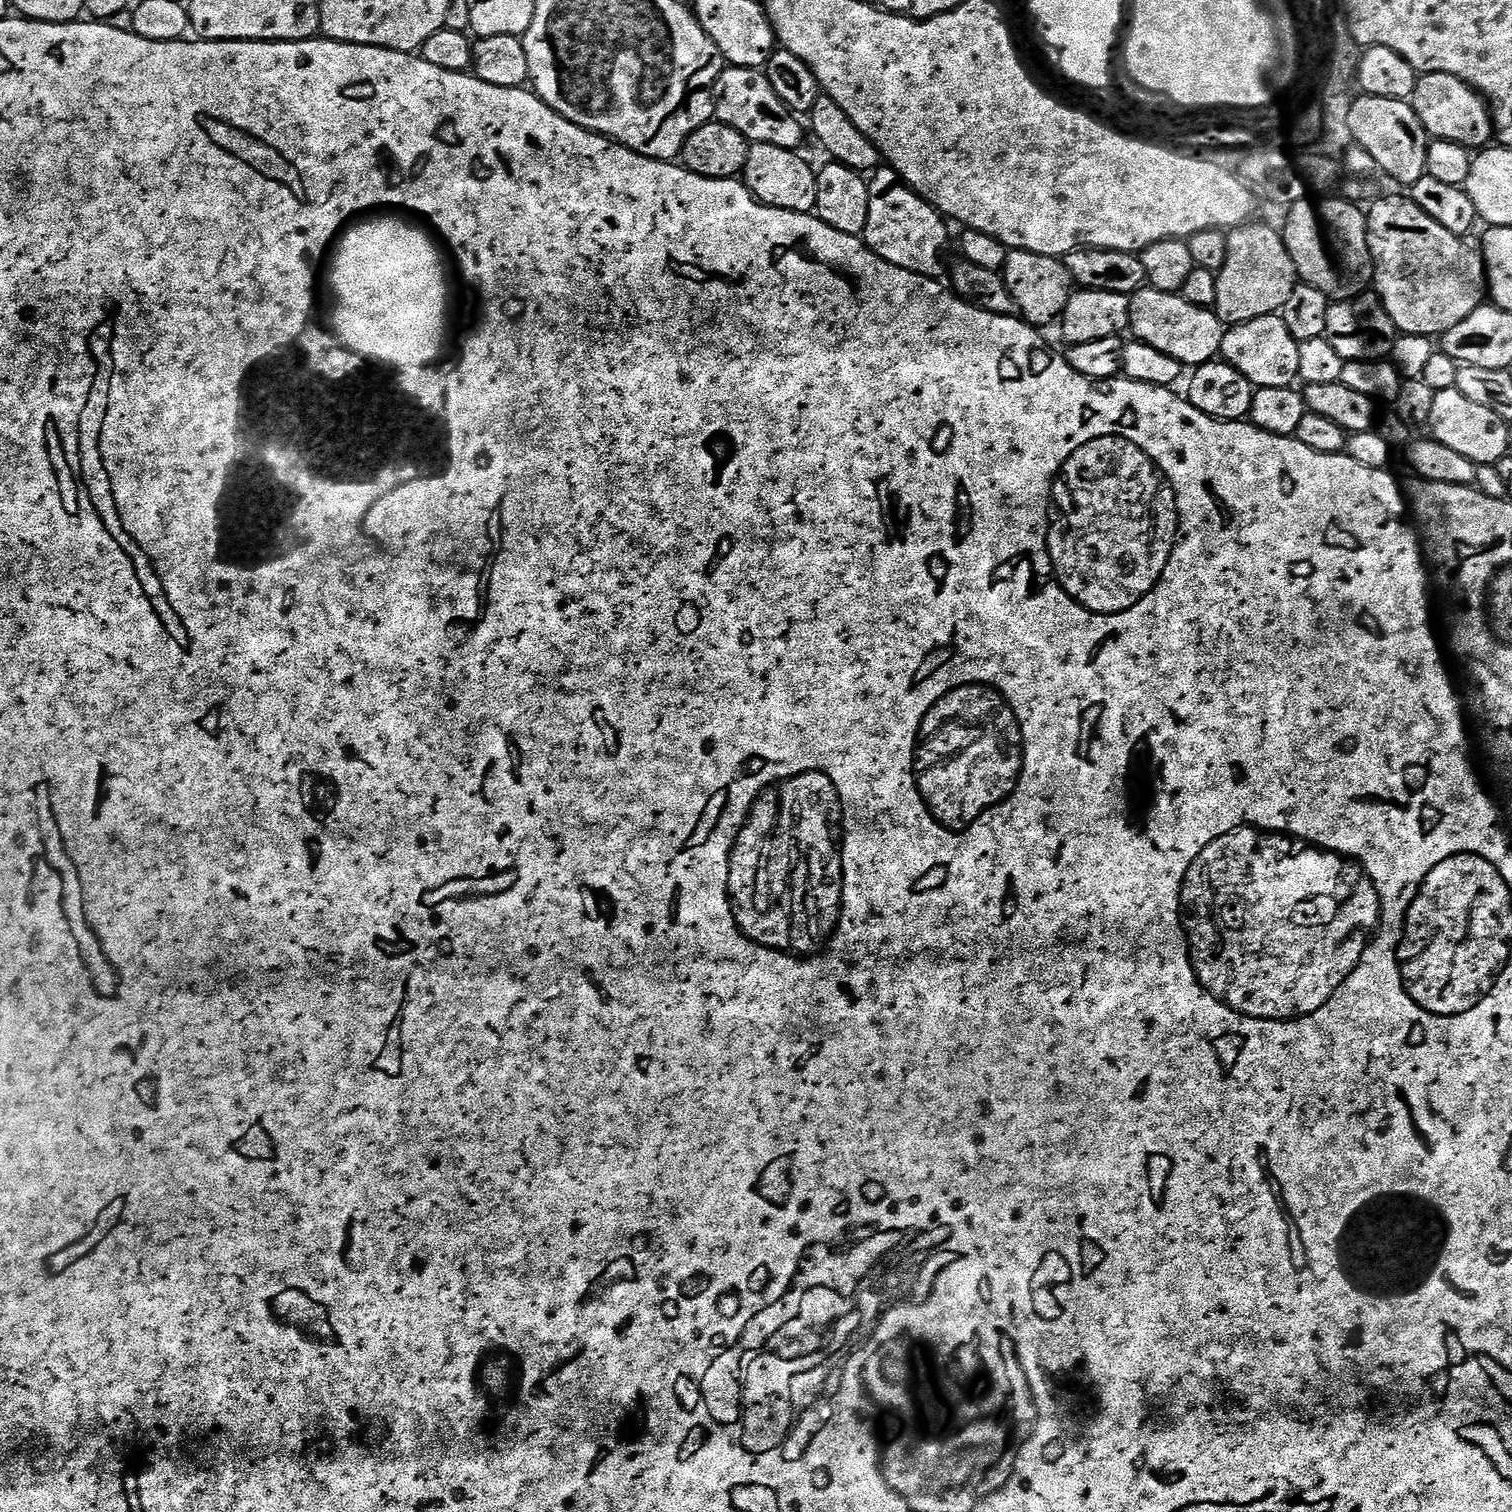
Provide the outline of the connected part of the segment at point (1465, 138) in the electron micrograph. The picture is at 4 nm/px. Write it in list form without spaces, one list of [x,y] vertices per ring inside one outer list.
[[[1423,73],[1410,103],[1432,140],[1449,140],[1469,150],[1480,150],[1493,139],[1492,113],[1483,96],[1454,74]]]

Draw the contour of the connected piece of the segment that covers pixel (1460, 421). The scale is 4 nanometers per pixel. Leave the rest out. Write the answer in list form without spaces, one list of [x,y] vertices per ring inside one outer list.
[[[1456,387],[1447,388],[1436,393],[1434,406],[1430,409],[1430,418],[1426,425],[1431,439],[1442,442],[1442,446],[1450,446],[1462,458],[1470,458],[1475,464],[1499,465],[1509,455],[1508,428],[1509,421],[1498,418],[1494,410],[1466,398]]]

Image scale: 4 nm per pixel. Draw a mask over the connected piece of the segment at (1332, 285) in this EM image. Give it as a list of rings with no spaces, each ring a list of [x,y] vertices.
[[[1347,198],[1340,200],[1320,200],[1311,204],[1311,199],[1297,200],[1291,205],[1288,217],[1284,220],[1282,235],[1284,245],[1296,267],[1297,277],[1303,283],[1314,286],[1314,290],[1322,290],[1329,301],[1351,300],[1365,291],[1364,288],[1373,283],[1372,255],[1368,245],[1368,218],[1365,209],[1359,203]]]

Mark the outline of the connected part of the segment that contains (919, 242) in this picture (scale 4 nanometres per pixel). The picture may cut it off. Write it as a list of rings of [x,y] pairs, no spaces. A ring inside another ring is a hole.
[[[890,166],[875,169],[868,189],[870,218],[866,222],[866,230],[862,237],[864,243],[880,259],[902,270],[910,270],[933,278],[939,277],[941,275],[939,272],[944,268],[944,247],[948,244],[949,225],[945,217],[923,196],[903,183],[900,175]]]

